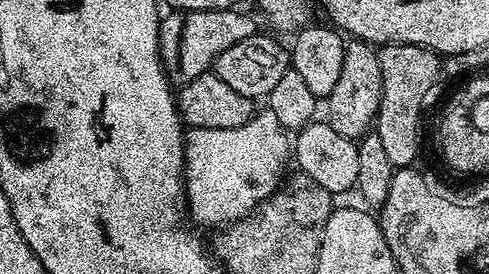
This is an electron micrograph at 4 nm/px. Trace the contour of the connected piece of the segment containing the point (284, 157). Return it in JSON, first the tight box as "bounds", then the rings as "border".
{"bounds":[185,108,291,228],"border":[[[261,108],[237,128],[192,128],[185,136],[185,200],[187,214],[198,222],[198,227],[209,225],[212,228],[222,224],[238,222],[246,218],[261,202],[266,202],[282,185],[286,177],[285,165],[291,162],[291,138],[279,124],[275,112]]]}

